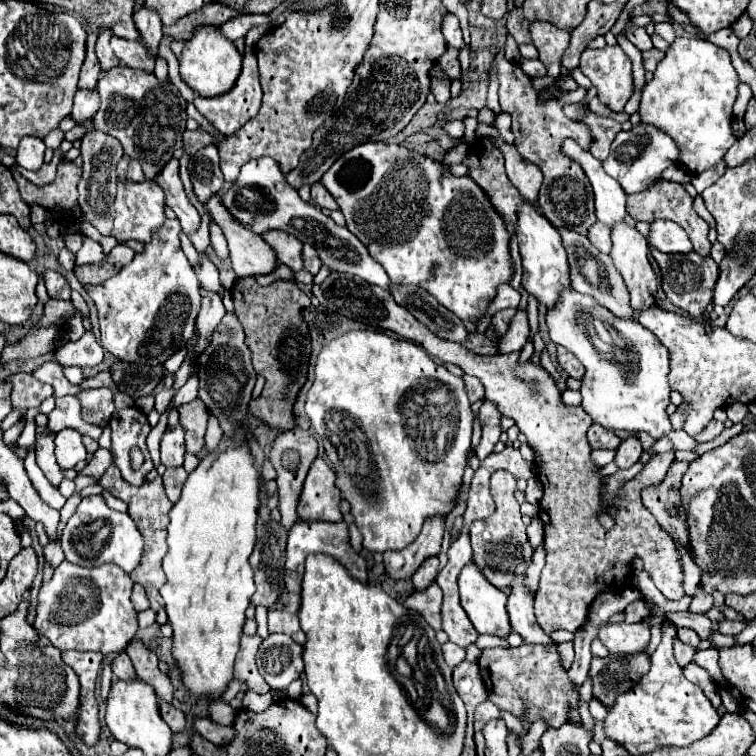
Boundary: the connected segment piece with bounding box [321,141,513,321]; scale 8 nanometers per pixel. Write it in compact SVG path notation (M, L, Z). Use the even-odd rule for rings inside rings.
M369 141L343 153L323 175L321 183L339 203L347 219L347 229L367 247L369 255L381 263L393 283L425 287L459 319L477 321L493 301L497 285L511 281L509 233L505 231L501 215L493 211L485 193L469 177L453 177L445 165L401 145ZM433 263L439 263L435 271Z

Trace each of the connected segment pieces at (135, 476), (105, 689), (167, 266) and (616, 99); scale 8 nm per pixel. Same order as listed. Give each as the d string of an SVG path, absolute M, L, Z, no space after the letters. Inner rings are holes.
M127 407L119 409L111 417L111 453L113 453L113 463L121 471L121 477L133 485L143 485L147 473L153 469L145 439L151 431L151 425L147 423L147 415L139 411L137 407ZM139 447L145 455L145 463L139 471L133 471L129 465L129 449Z
M105 663L105 665L103 665L103 673L101 673L101 697L103 697L103 699L105 699L107 693L109 693L111 677L113 677L113 673L111 673L111 663Z
M177 219L165 221L165 225L153 235L153 241L145 245L145 251L141 255L135 255L133 261L125 265L117 275L113 275L101 285L85 287L99 311L101 345L117 359L129 363L151 363L151 365L165 363L183 343L187 343L193 337L195 317L201 307L201 287L191 263L181 251L179 231L181 225L177 223Z
M619 45L603 49L585 49L579 69L597 89L597 97L611 111L621 113L633 91L631 61Z

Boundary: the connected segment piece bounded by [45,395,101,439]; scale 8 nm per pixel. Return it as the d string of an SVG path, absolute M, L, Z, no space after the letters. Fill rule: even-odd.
M65 395L65 397L57 397L55 399L55 409L47 415L47 429L51 433L57 433L61 429L75 429L79 433L89 433L93 439L99 439L101 435L101 427L93 427L89 423L85 423L81 419L81 403L77 399L77 395Z

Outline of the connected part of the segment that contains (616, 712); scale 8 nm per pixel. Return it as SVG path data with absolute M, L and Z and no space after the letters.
M665 619L661 631L663 637L657 651L653 653L649 673L643 675L643 679L633 689L617 697L617 703L609 709L609 715L605 719L607 737L621 743L631 755L651 753L665 745L691 745L693 741L709 735L709 731L713 731L721 719L715 707L703 695L701 687L685 679L683 669L673 657L673 639L677 635L675 623Z

